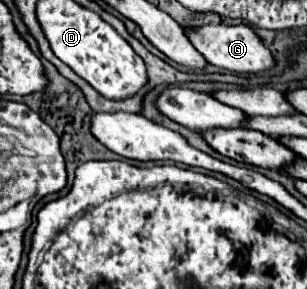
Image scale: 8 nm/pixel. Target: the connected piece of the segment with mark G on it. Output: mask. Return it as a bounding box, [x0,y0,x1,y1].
[185,24,275,74]

